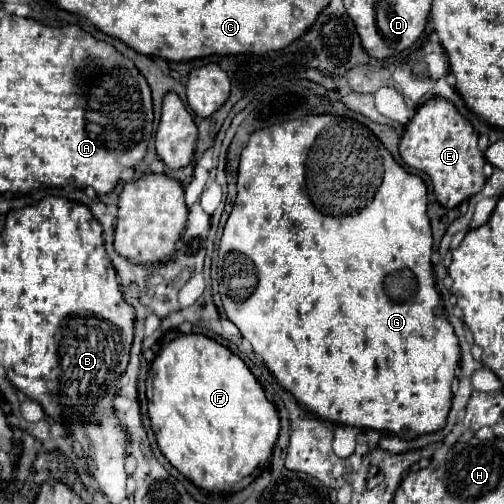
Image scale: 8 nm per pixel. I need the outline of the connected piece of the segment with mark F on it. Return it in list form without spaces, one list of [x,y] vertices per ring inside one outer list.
[[[203,333],[179,335],[161,347],[147,375],[147,403],[151,429],[161,453],[177,471],[205,491],[233,493],[247,487],[255,469],[259,473],[267,465],[281,429],[277,409],[243,359]]]

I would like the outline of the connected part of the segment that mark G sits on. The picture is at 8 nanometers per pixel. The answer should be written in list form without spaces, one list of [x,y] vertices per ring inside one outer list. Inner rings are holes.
[[[307,115],[303,119],[271,125],[251,133],[247,147],[241,153],[237,175],[237,199],[223,227],[219,241],[219,293],[227,317],[239,327],[241,335],[251,343],[253,351],[263,357],[277,381],[293,393],[293,397],[317,413],[325,421],[351,427],[367,427],[395,433],[403,439],[433,433],[445,425],[451,405],[451,383],[459,365],[457,335],[443,317],[435,279],[431,275],[431,227],[427,217],[427,187],[421,177],[405,171],[383,143],[363,125],[349,117]]]

